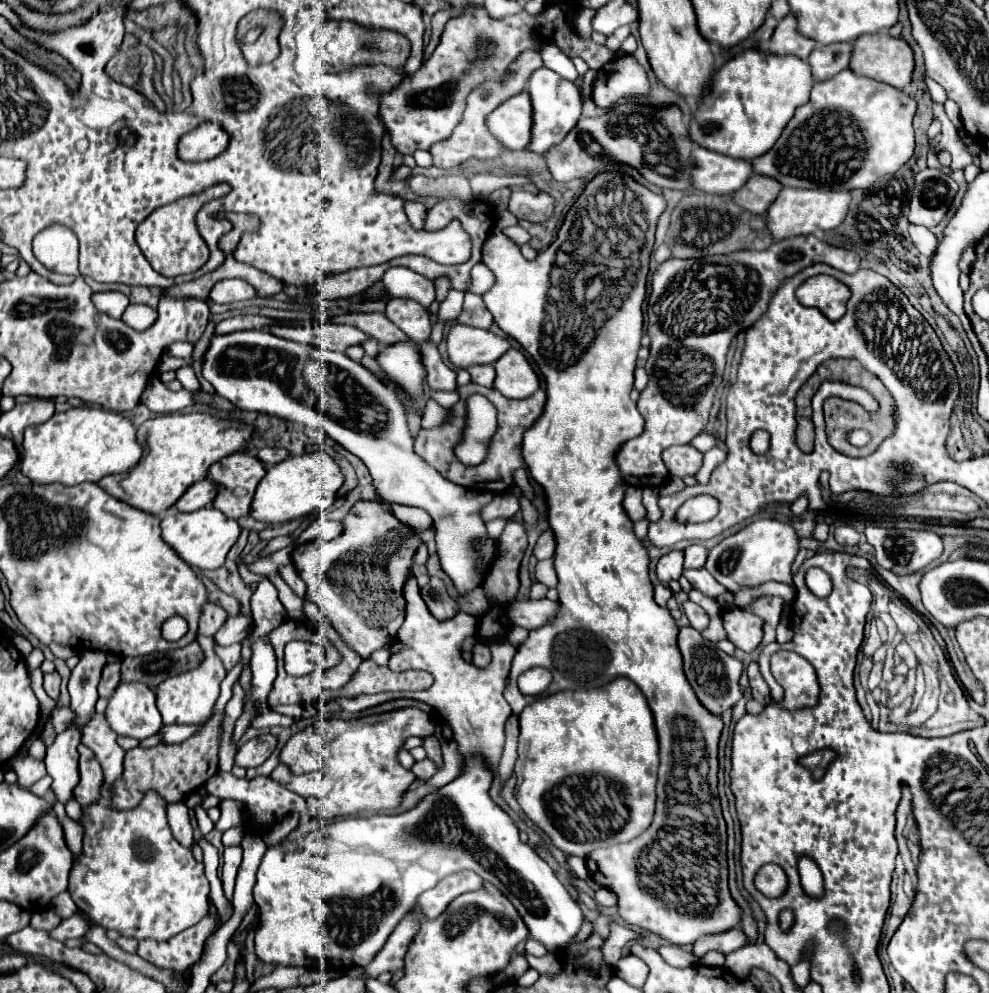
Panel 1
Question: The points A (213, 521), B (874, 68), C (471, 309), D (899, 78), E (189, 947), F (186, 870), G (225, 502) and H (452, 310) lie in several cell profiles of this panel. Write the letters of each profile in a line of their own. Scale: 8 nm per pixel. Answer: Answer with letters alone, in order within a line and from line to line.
A
B D
C
E
F
G
H

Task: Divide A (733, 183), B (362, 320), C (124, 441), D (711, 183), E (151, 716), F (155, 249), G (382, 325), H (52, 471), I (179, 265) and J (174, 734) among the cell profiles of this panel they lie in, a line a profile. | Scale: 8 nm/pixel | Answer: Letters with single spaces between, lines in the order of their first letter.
A D
B G
C H
E
F I
J

